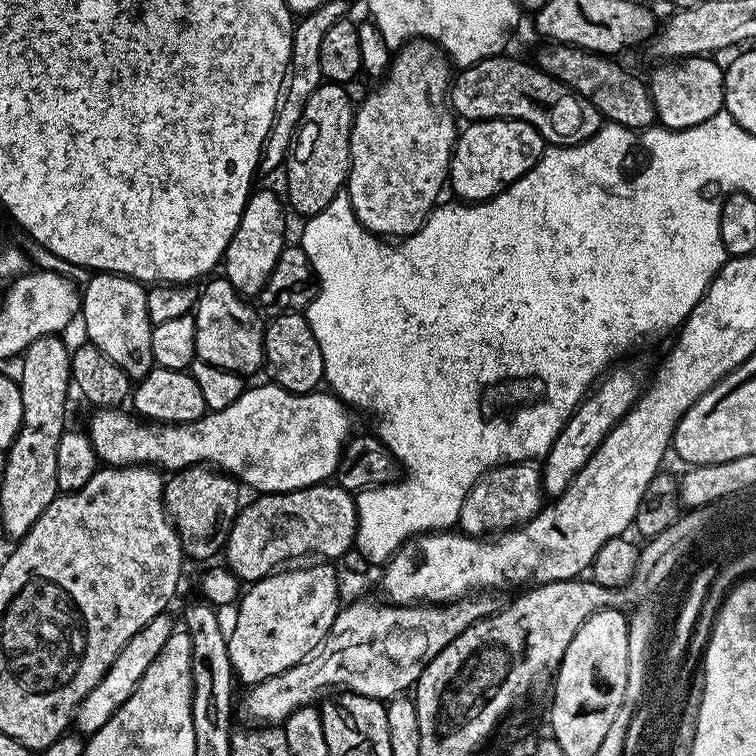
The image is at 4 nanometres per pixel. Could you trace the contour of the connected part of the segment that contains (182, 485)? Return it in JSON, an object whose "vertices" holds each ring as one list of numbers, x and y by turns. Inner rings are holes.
{"vertices":[[193,466,173,471,164,482,164,508,168,512,168,519,172,521,176,532,180,535,180,546,184,549,185,557,192,560,208,560,211,556,219,557,225,544,236,515,240,513,242,485,235,476,227,472,213,470,208,466]]}

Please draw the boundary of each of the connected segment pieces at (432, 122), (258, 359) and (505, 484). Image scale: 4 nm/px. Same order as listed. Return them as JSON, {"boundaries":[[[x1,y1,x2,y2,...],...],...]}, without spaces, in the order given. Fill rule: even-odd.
{"boundaries":[[[409,40,403,48,399,49,392,57,392,63,388,65,386,75,379,81,380,84,364,101,359,101,358,107,355,109,352,118,352,133,350,134,350,158,352,165,348,171,348,182,346,191,354,214,358,218,358,222,362,222,362,226,367,232,371,232,373,236,381,238,403,238,412,236,420,227,428,220,428,216,432,213,432,209,437,207,438,201,441,199,440,191,445,191,448,184,448,167,452,165,452,151,456,148,456,138,458,135,457,117,452,111,450,103,450,85,454,79,454,68,445,54,444,49,438,47,432,40]],[[223,278,209,279,199,289,196,297,194,315,196,317,196,359,210,362,222,370,238,372,241,376,251,377,251,372,265,367,264,330,265,321,255,307,252,308,245,297,240,296]],[[535,463,499,464,480,476,466,494,458,521,459,531,466,536,492,538,527,524,540,513,545,500,540,468]]]}

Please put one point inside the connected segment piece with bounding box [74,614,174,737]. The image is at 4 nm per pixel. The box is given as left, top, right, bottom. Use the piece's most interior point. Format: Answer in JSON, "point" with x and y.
{"point":[121,680]}

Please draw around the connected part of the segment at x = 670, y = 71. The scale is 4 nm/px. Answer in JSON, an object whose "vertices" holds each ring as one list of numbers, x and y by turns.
{"vertices":[[686,56,657,63,656,69,652,72,652,80,647,81,651,92,652,106,656,108,656,119,665,128,693,128,706,118,714,118,724,107,724,68,716,65,715,59,708,56]]}

